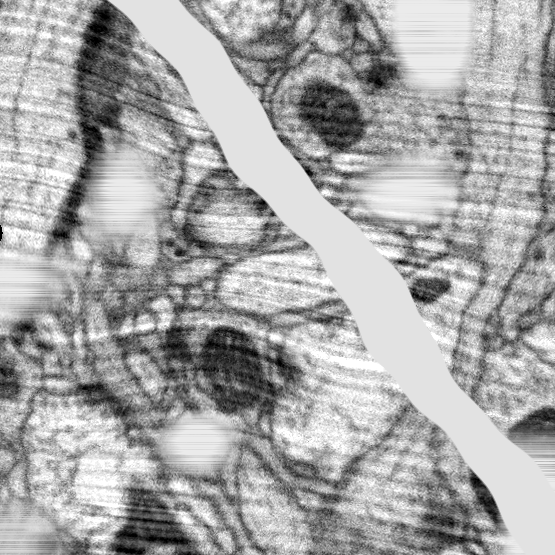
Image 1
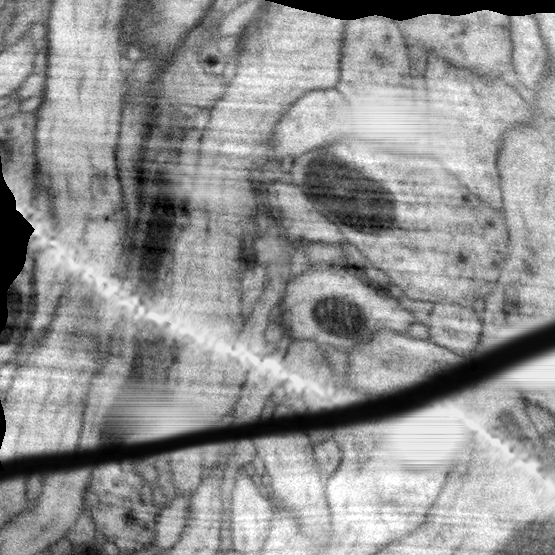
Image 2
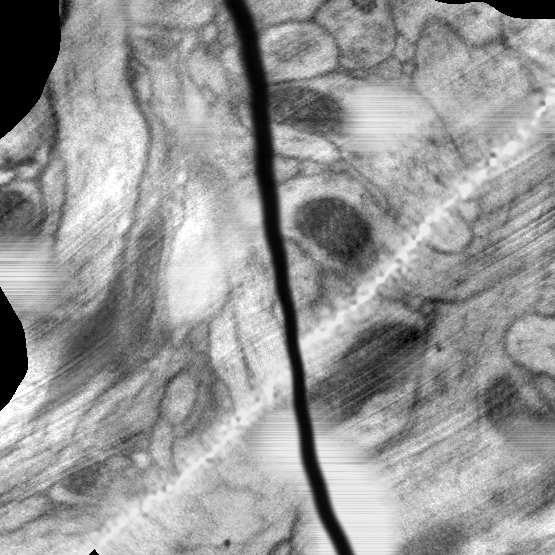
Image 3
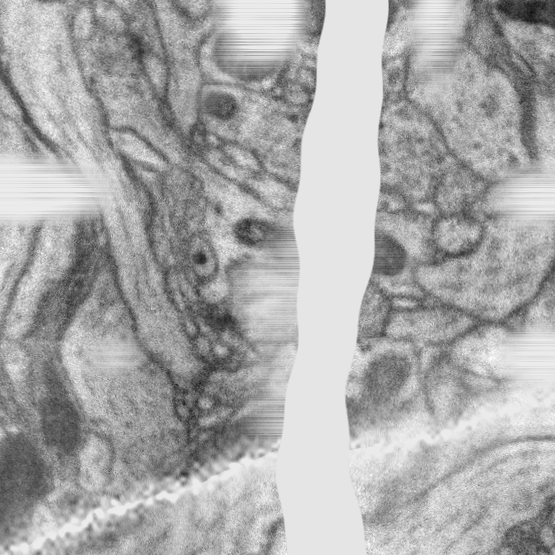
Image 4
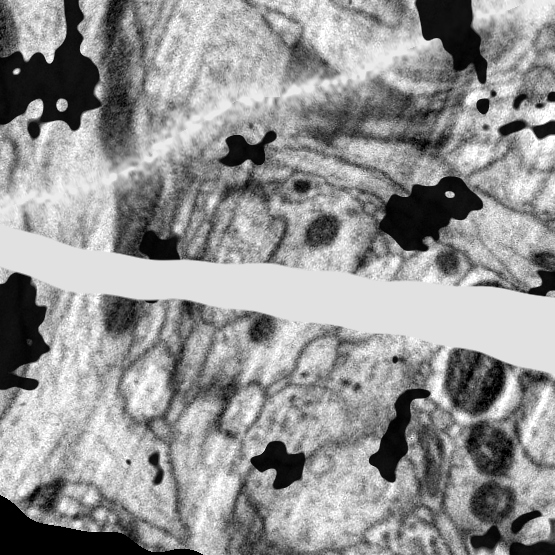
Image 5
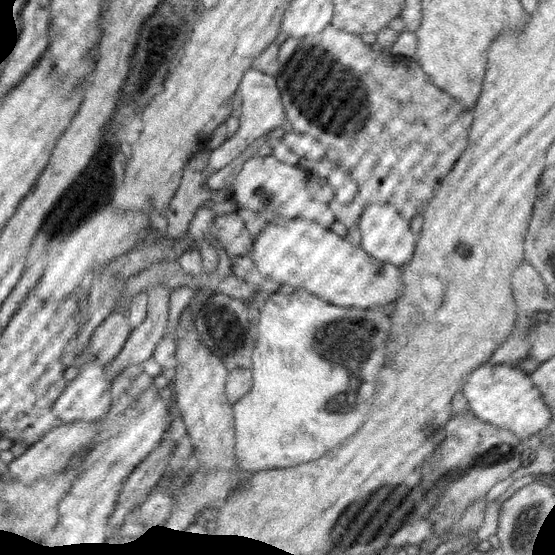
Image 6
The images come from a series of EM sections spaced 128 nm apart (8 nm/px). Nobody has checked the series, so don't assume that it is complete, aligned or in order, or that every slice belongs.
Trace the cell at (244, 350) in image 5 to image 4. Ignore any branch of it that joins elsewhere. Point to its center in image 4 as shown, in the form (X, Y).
(387, 247)

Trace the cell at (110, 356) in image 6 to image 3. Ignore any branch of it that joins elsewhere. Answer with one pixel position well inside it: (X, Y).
(183, 394)

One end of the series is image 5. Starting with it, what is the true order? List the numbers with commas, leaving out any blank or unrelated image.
5, 4, 3, 2, 6, 1

